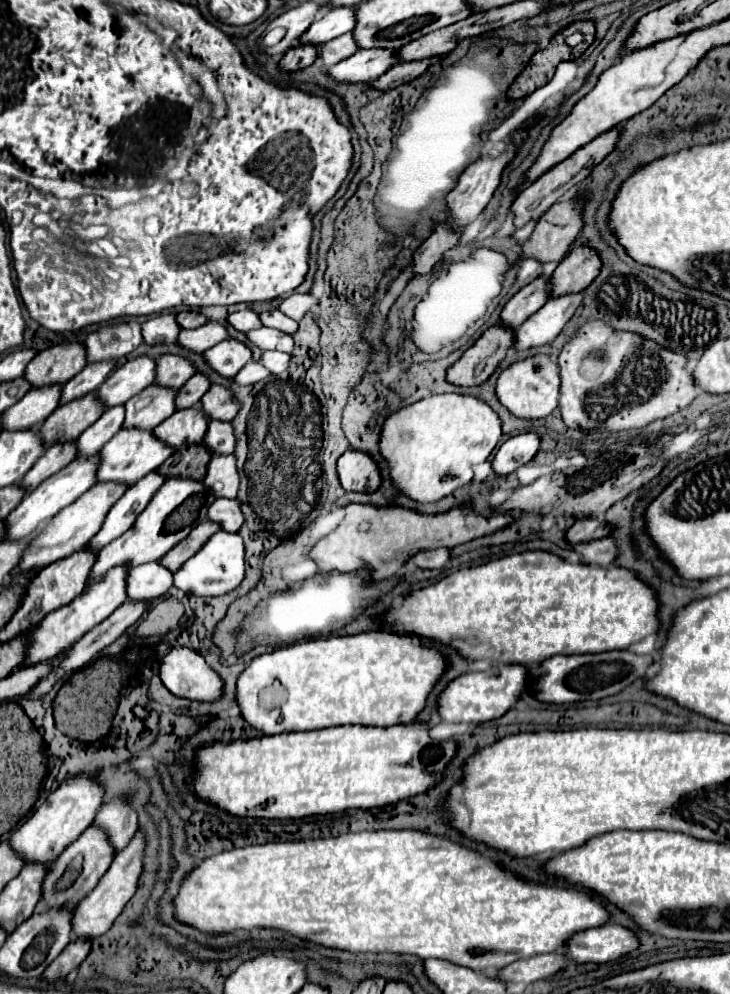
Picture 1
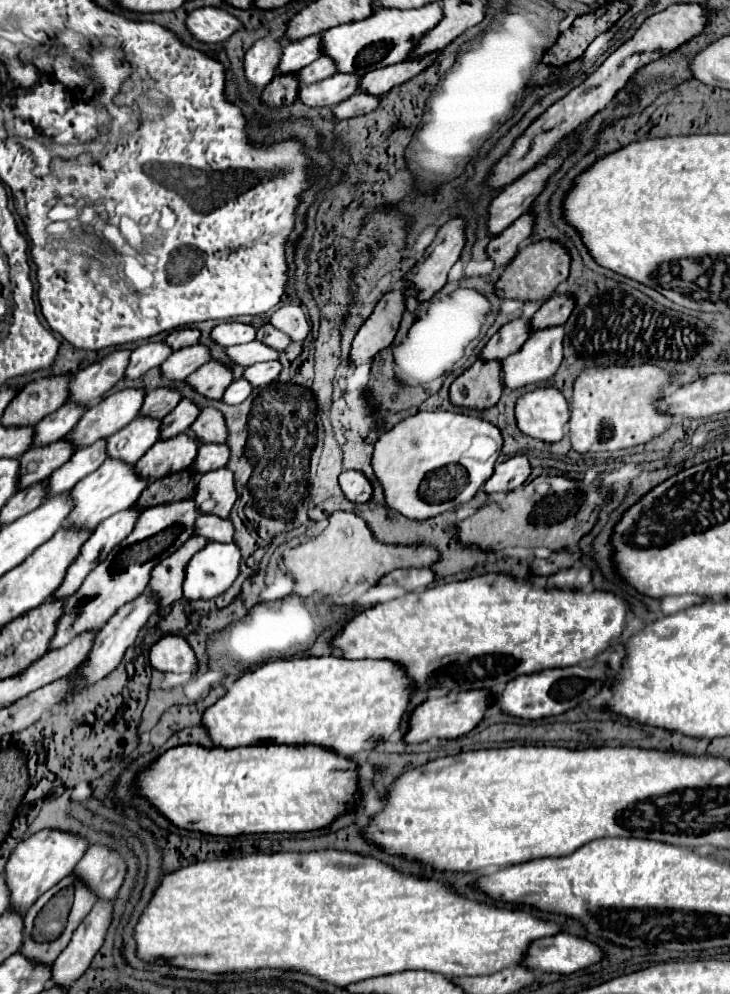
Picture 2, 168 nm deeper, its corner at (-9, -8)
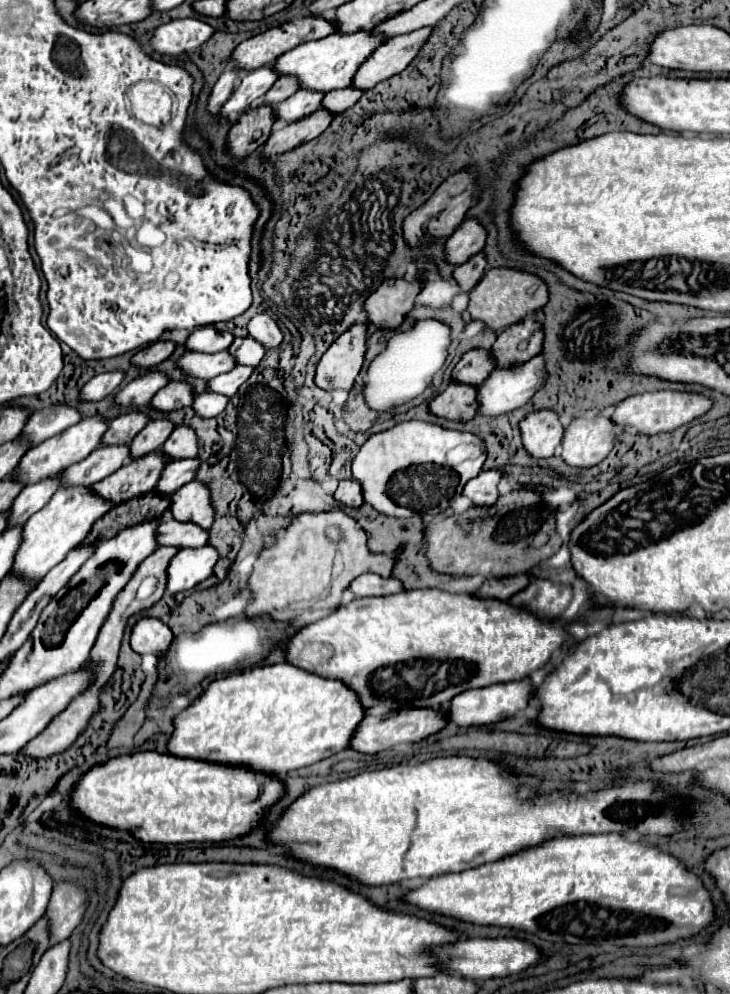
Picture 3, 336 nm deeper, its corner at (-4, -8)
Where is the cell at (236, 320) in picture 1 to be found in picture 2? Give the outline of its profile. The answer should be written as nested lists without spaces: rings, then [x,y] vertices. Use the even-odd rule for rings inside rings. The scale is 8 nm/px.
[[[221,322],[211,330],[211,340],[219,346],[235,346],[235,344],[245,344],[255,338],[255,328],[249,324],[239,324],[239,322]]]

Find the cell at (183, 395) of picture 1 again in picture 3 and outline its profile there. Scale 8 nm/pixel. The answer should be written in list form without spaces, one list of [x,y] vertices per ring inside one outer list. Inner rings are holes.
[[[152,420],[134,440],[132,440],[132,456],[144,456],[150,452],[156,452],[162,448],[164,440],[172,434],[176,428],[174,422],[170,420]]]

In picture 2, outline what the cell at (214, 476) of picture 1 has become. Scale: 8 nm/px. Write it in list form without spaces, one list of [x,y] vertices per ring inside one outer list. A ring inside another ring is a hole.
[[[219,468],[207,472],[205,476],[199,476],[197,496],[193,496],[193,500],[197,502],[197,506],[201,506],[205,500],[215,500],[215,508],[211,510],[211,514],[217,514],[219,518],[227,518],[237,500],[233,474],[227,468]]]

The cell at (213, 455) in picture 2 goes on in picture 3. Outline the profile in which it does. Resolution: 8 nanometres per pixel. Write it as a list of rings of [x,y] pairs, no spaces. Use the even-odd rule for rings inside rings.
[[[188,458],[188,460],[172,460],[166,468],[164,474],[156,486],[156,490],[164,490],[166,494],[174,494],[180,486],[192,482],[198,474],[200,460],[198,458]]]

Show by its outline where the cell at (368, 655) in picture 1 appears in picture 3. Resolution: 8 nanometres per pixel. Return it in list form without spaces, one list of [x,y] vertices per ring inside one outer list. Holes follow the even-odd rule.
[[[282,662],[214,680],[192,706],[174,718],[176,730],[168,742],[168,750],[180,758],[218,764],[244,764],[254,770],[286,774],[294,768],[310,766],[322,758],[350,748],[350,740],[354,738],[364,716],[366,708],[362,706],[360,696],[342,680],[320,678],[318,674]]]

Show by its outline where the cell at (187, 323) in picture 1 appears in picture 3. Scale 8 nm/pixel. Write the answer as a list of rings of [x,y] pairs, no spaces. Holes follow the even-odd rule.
[[[158,340],[150,346],[146,346],[144,350],[140,350],[134,358],[132,358],[132,364],[138,364],[138,366],[144,366],[144,368],[152,368],[152,366],[158,366],[160,362],[164,362],[176,348],[176,342],[172,340]]]

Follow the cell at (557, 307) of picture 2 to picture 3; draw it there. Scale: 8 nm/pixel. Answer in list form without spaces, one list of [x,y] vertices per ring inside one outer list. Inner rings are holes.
[[[526,318],[518,324],[508,326],[494,346],[490,348],[498,366],[512,366],[518,362],[526,362],[528,358],[542,352],[544,330],[542,324],[534,318]]]

